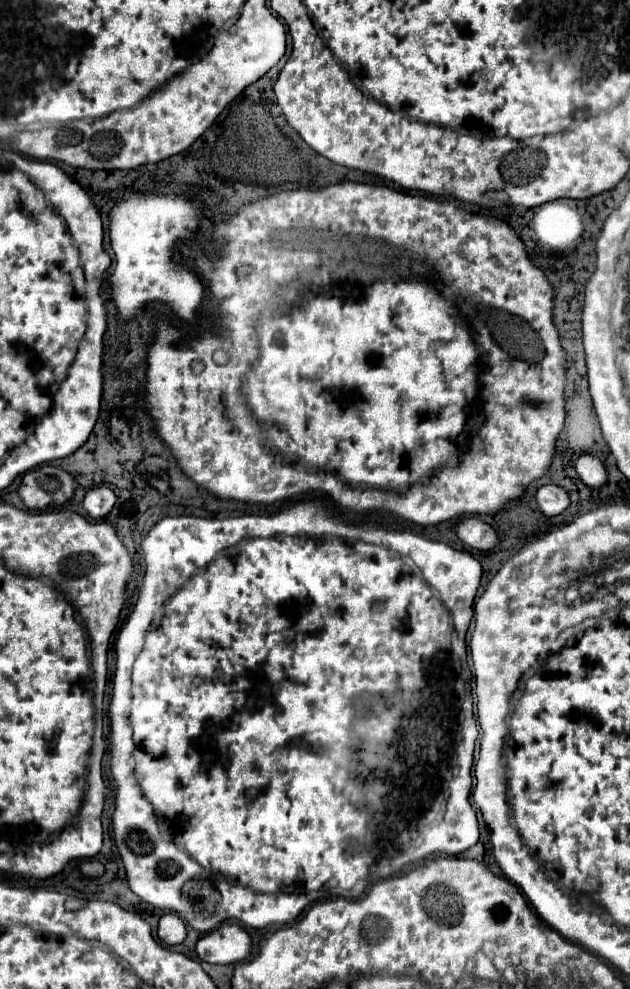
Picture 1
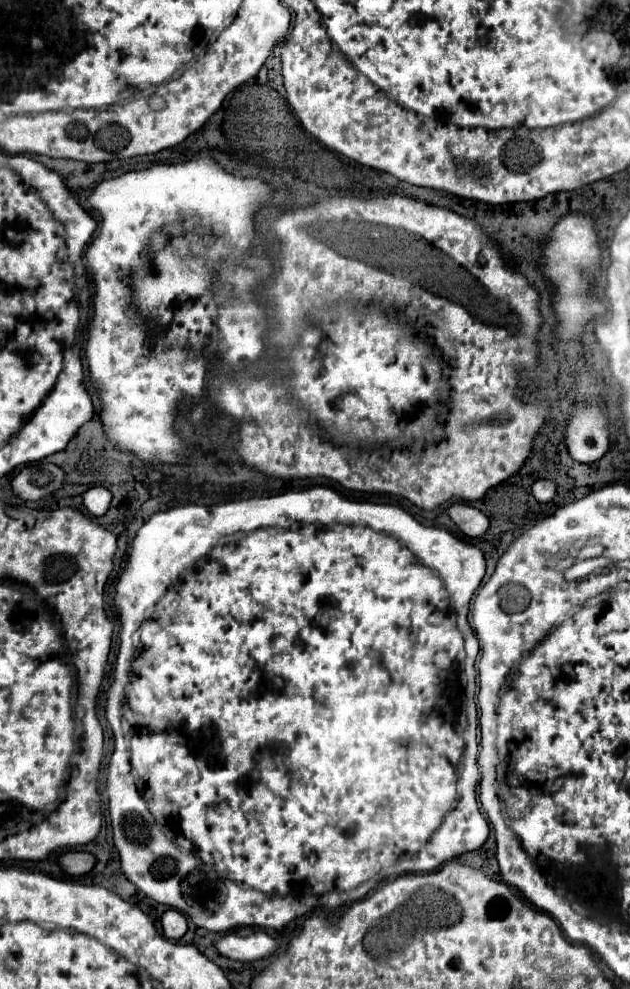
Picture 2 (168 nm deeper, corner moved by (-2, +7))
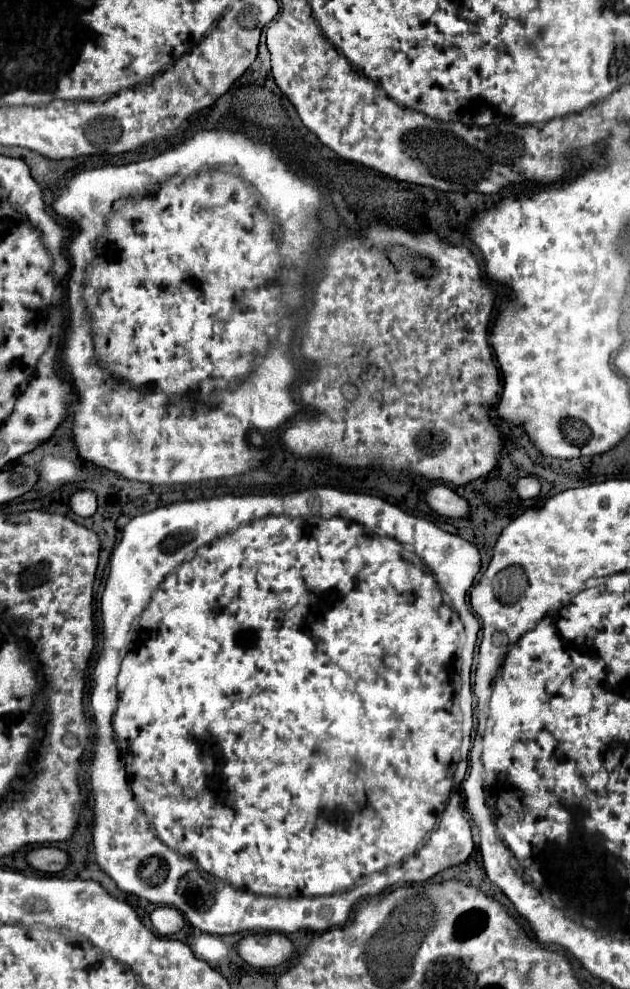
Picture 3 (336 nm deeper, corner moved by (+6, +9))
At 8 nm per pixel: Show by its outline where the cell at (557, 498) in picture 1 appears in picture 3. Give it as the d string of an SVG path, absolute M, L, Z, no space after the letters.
M523 477L517 481L517 493L521 499L533 499L541 491L541 483L537 477Z

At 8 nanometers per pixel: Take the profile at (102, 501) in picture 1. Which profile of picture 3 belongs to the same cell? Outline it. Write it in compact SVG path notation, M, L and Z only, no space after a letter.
M77 491L71 499L69 499L71 511L79 517L91 517L97 509L97 497L93 491Z

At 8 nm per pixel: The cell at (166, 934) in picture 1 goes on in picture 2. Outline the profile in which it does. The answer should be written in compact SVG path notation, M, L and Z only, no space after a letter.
M167 909L163 913L163 919L161 919L161 925L163 925L163 933L165 937L169 939L181 939L187 931L187 919L183 913L175 911L175 909Z

